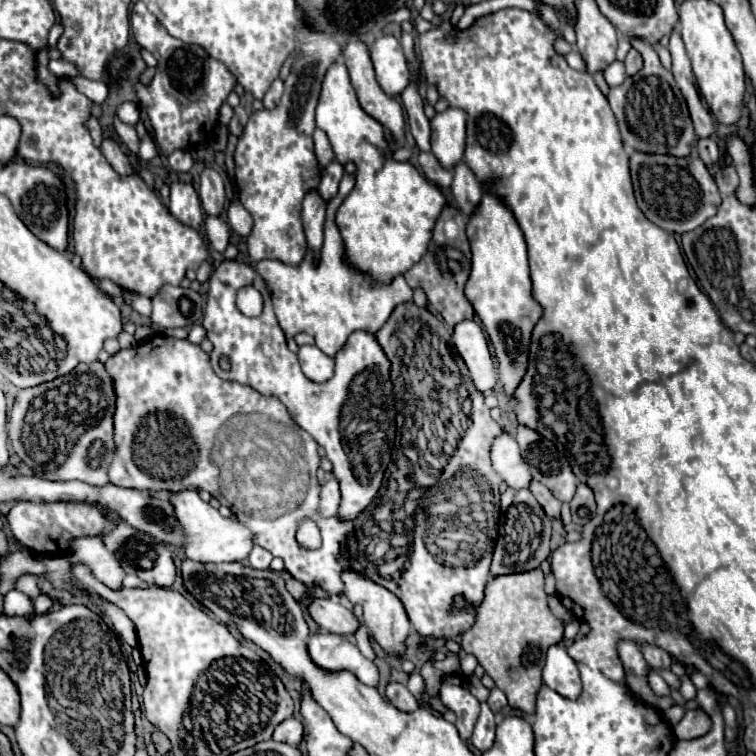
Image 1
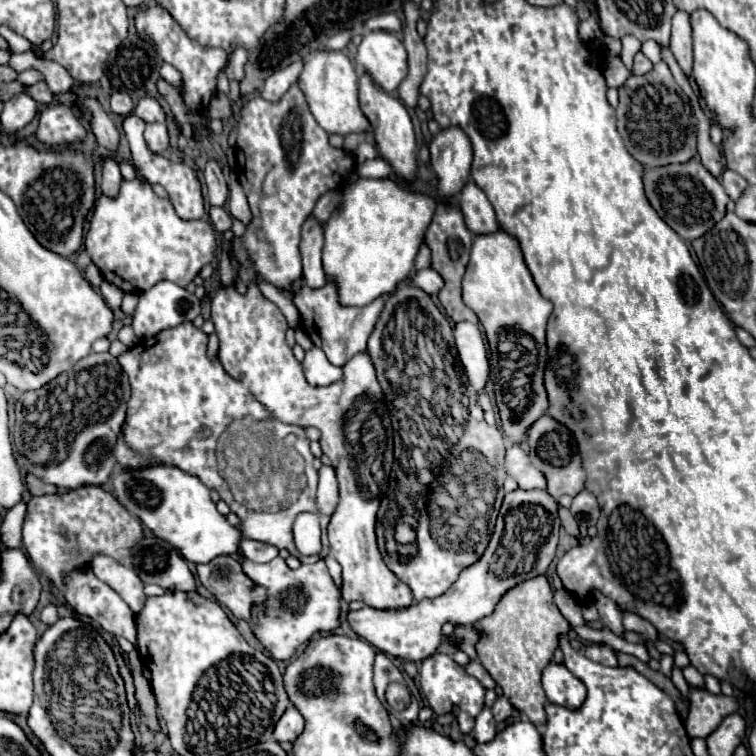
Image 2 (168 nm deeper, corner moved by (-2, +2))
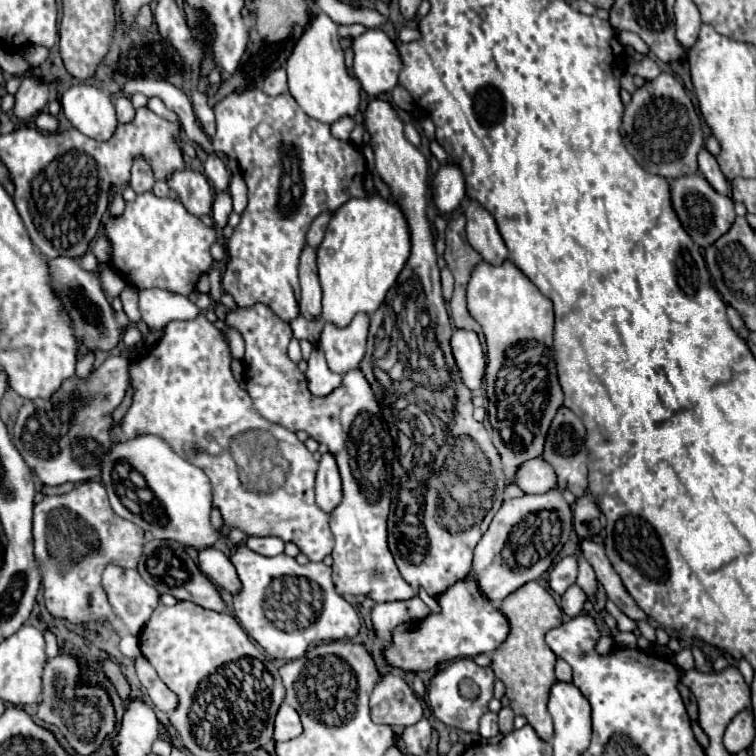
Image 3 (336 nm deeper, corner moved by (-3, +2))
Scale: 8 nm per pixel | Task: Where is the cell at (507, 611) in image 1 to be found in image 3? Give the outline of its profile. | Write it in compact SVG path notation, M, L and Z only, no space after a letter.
M529 581L527 585L513 591L499 605L501 613L509 621L507 639L491 653L491 669L497 679L505 683L505 695L511 701L511 709L515 715L527 717L529 725L537 731L543 741L553 737L553 719L547 711L549 689L557 681L555 679L555 653L551 653L545 643L545 633L563 623L563 611L551 597L551 593L541 585L541 581Z

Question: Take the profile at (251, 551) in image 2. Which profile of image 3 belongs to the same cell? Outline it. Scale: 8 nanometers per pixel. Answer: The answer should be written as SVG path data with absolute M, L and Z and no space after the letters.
M247 537L245 545L263 557L275 557L283 553L285 547L285 543L279 537Z

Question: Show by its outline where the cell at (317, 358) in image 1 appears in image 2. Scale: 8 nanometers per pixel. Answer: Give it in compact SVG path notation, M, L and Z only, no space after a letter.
M312 347L310 351L306 351L302 367L308 383L314 387L326 387L342 379L342 369L330 365L326 355L318 347Z

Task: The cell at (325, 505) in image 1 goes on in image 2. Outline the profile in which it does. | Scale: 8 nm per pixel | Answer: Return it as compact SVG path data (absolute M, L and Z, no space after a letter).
M322 465L320 467L320 479L318 479L318 495L316 495L316 503L322 515L330 515L334 513L336 505L338 505L338 481L336 481L336 473L330 465Z

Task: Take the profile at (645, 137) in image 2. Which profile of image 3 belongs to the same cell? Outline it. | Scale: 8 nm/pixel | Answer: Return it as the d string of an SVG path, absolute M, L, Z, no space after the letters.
M661 73L655 81L647 81L631 93L631 101L623 115L623 131L627 137L627 151L645 171L667 179L697 173L697 153L703 147L701 119L685 87L673 75Z

